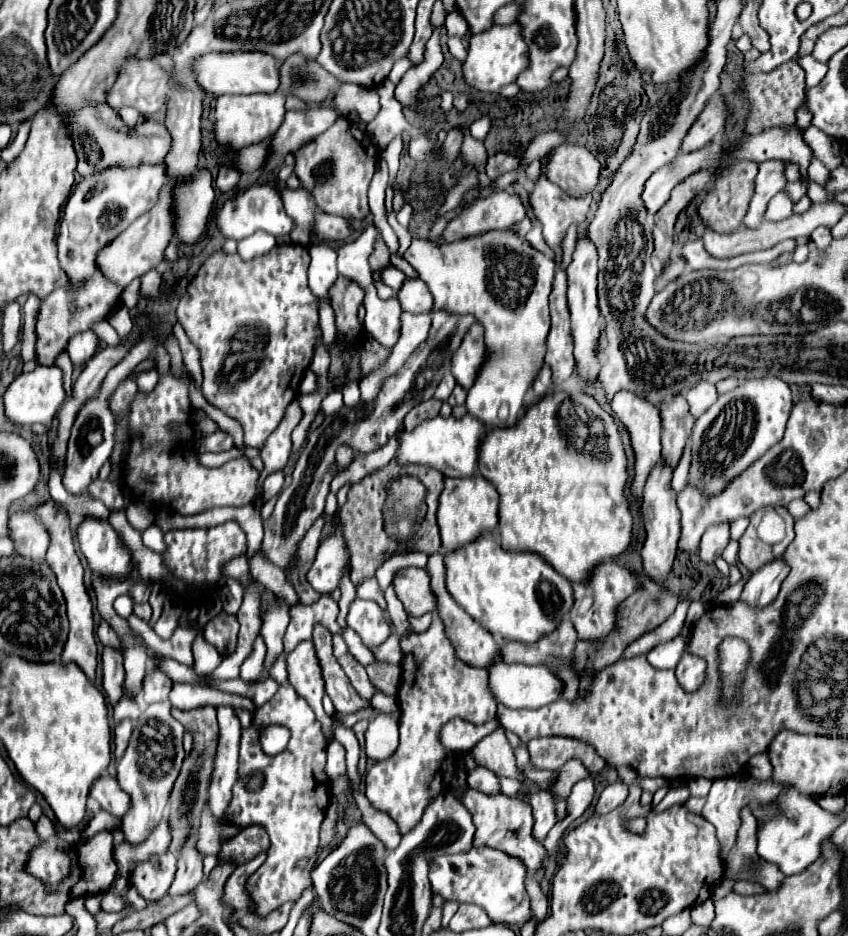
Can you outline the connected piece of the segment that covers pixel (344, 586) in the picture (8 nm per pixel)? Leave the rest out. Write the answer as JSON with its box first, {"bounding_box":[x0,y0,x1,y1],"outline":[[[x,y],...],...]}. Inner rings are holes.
{"bounding_box":[337,576,357,628],"outline":[[[345,576],[345,582],[341,582],[341,600],[339,600],[339,618],[337,618],[337,624],[341,628],[347,628],[347,622],[345,622],[345,616],[347,616],[347,610],[349,610],[349,604],[357,598],[357,590],[353,586],[353,582],[349,582],[349,578]]]}

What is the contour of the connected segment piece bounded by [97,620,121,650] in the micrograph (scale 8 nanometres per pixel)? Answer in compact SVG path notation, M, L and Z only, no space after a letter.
M101 620L101 622L99 622L99 626L97 626L97 638L101 640L101 644L109 644L109 646L113 646L113 648L117 648L117 650L121 650L119 638L113 634L113 628L111 628L105 620Z

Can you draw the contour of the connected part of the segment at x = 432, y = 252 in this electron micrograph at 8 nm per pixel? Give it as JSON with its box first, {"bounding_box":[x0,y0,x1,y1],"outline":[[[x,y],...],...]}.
{"bounding_box":[402,230,555,428],"outline":[[[511,230],[487,232],[453,244],[437,245],[428,240],[413,239],[402,257],[419,272],[419,278],[429,286],[435,300],[433,312],[445,308],[455,314],[475,314],[479,324],[485,326],[485,344],[491,350],[491,358],[479,372],[473,388],[467,392],[465,406],[471,416],[475,416],[490,428],[513,426],[519,418],[523,396],[529,390],[537,370],[543,366],[545,338],[549,332],[547,296],[555,272],[553,260],[535,250],[529,242],[525,242]]]}

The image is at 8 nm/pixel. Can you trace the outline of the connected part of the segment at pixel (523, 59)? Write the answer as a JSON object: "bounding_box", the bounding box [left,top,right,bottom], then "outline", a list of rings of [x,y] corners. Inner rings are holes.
{"bounding_box":[463,22,529,92],"outline":[[[519,22],[493,26],[493,30],[473,36],[469,40],[467,52],[469,52],[469,56],[463,64],[465,82],[483,92],[499,92],[501,86],[515,82],[517,76],[529,66],[529,48],[523,40]]]}

